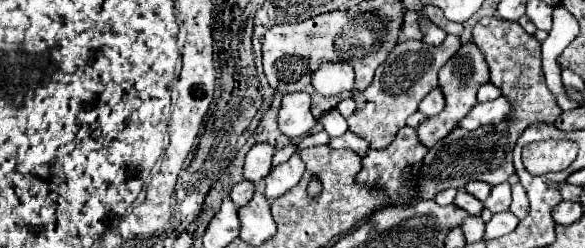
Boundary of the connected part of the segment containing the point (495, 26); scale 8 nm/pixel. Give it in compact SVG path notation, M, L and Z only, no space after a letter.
M483 18L473 28L473 42L483 50L485 60L491 70L491 82L501 88L503 96L511 104L509 116L495 126L481 126L477 130L453 128L441 142L437 142L425 154L421 166L421 198L431 200L441 190L463 188L471 180L481 180L491 186L505 182L513 172L513 146L521 132L533 122L553 124L561 116L557 98L545 86L545 76L541 70L541 52L535 36L527 34L519 22L509 22L501 18Z

